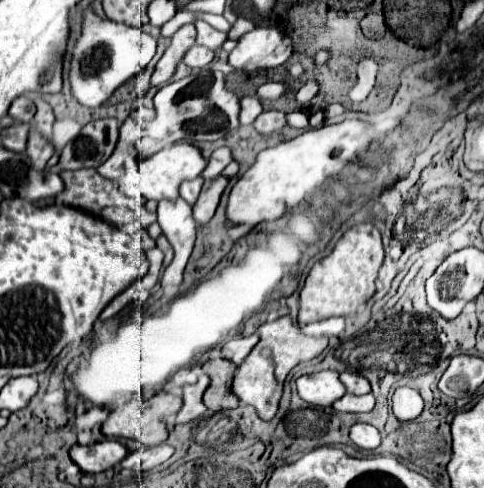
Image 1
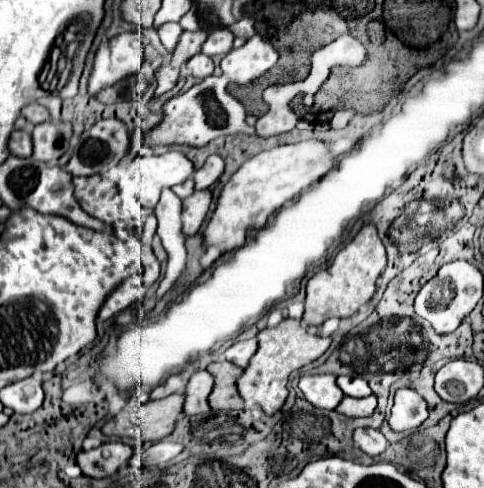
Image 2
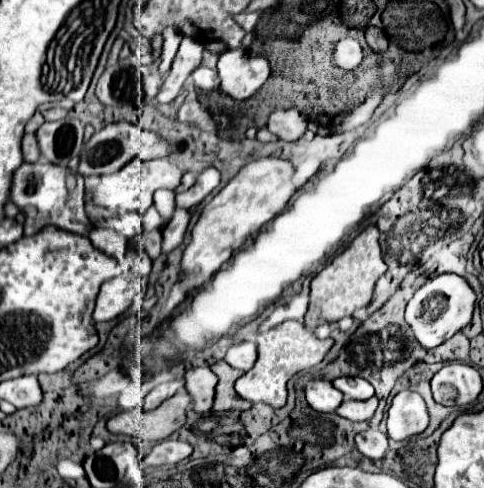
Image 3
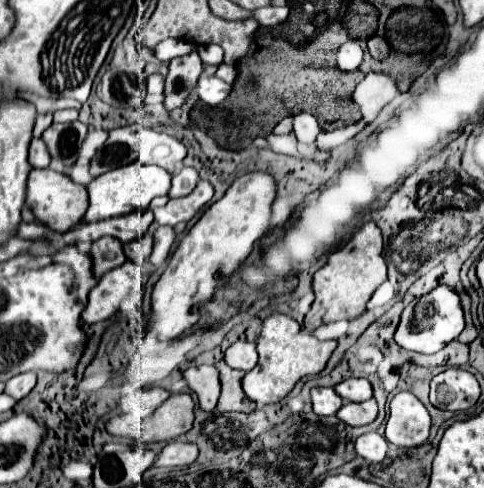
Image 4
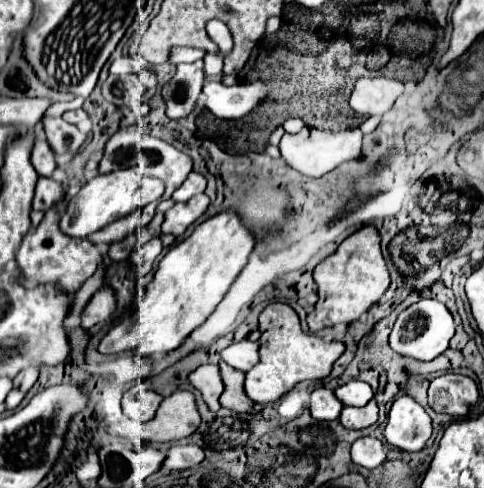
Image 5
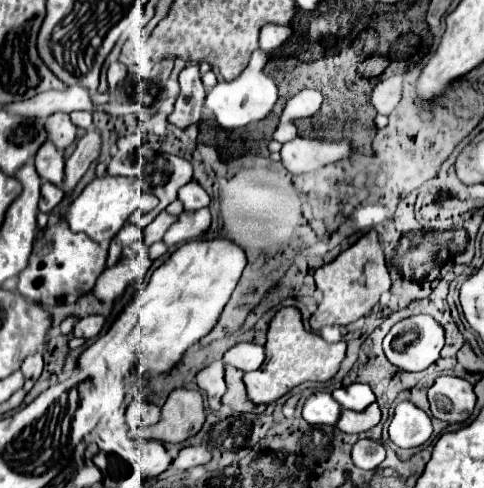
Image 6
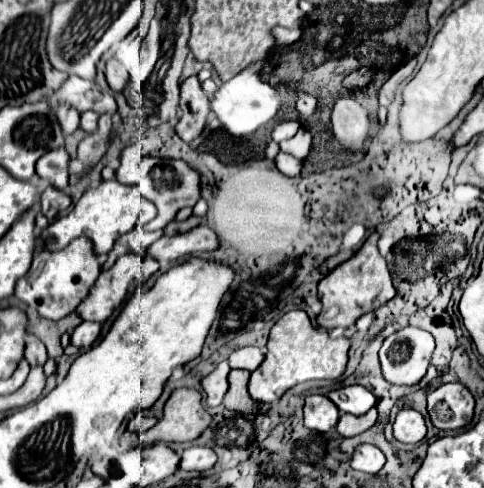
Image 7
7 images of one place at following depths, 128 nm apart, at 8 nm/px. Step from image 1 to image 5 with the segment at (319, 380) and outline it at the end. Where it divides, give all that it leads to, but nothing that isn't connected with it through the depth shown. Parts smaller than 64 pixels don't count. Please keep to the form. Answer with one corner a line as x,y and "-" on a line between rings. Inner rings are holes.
316,388
312,392
312,402
310,402
310,414
316,420
336,420
342,412
344,404
334,396
332,390
328,388

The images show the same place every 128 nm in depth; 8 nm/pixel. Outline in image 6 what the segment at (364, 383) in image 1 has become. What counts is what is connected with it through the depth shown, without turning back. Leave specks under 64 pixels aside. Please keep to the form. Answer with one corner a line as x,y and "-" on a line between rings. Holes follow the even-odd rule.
350,384
334,390
332,396
340,402
342,408
348,408
348,410
364,410
368,404
376,400
368,384

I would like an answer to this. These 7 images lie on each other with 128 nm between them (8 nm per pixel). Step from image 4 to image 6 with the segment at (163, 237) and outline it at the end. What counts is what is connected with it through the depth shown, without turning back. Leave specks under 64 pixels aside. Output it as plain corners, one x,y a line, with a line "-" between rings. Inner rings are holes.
134,242
132,246
128,246
122,252
122,258
116,266
106,268
96,286
94,286
94,294
98,300
110,302
116,296
120,296
126,288
128,282
146,276
148,268
152,266
152,260
148,256
148,248
142,242

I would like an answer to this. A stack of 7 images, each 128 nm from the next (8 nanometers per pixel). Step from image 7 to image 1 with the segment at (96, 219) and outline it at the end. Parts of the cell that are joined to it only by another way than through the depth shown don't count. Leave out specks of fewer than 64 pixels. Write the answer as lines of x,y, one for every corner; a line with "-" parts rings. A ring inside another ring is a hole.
176,142
164,150
158,152
160,156
160,164
152,164
150,166
150,160
146,160
144,164
140,162
140,170
138,170
138,178
136,178
136,188
144,194
144,198
148,200
162,200
162,198
168,198
168,200
176,200
180,194
180,184
184,180
194,180
196,176
200,176
206,168
206,158
202,156
202,150
194,144
188,144
188,142

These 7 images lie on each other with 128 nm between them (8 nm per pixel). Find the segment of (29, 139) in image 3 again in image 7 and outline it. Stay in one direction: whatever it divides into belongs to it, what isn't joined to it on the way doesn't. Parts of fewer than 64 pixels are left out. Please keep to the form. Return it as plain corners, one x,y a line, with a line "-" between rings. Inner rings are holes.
64,148
50,150
36,162
36,174
58,190
62,190
68,186
68,160
70,156

